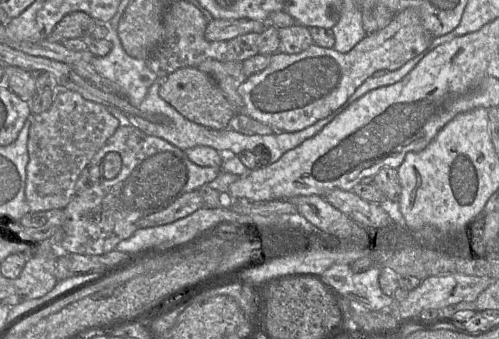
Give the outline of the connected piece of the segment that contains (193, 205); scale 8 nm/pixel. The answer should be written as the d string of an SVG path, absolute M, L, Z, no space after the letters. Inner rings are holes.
M198 190L185 193L162 211L139 220L138 229L170 224L192 214L202 207L204 207L204 199Z

